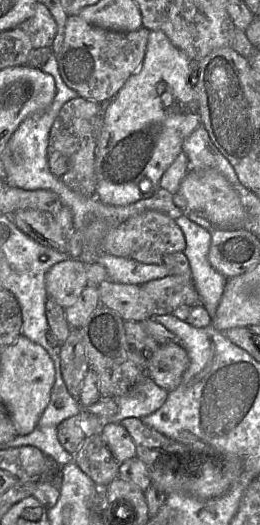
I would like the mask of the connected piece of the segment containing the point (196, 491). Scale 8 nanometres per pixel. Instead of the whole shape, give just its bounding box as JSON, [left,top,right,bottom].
[120,418,244,500]

